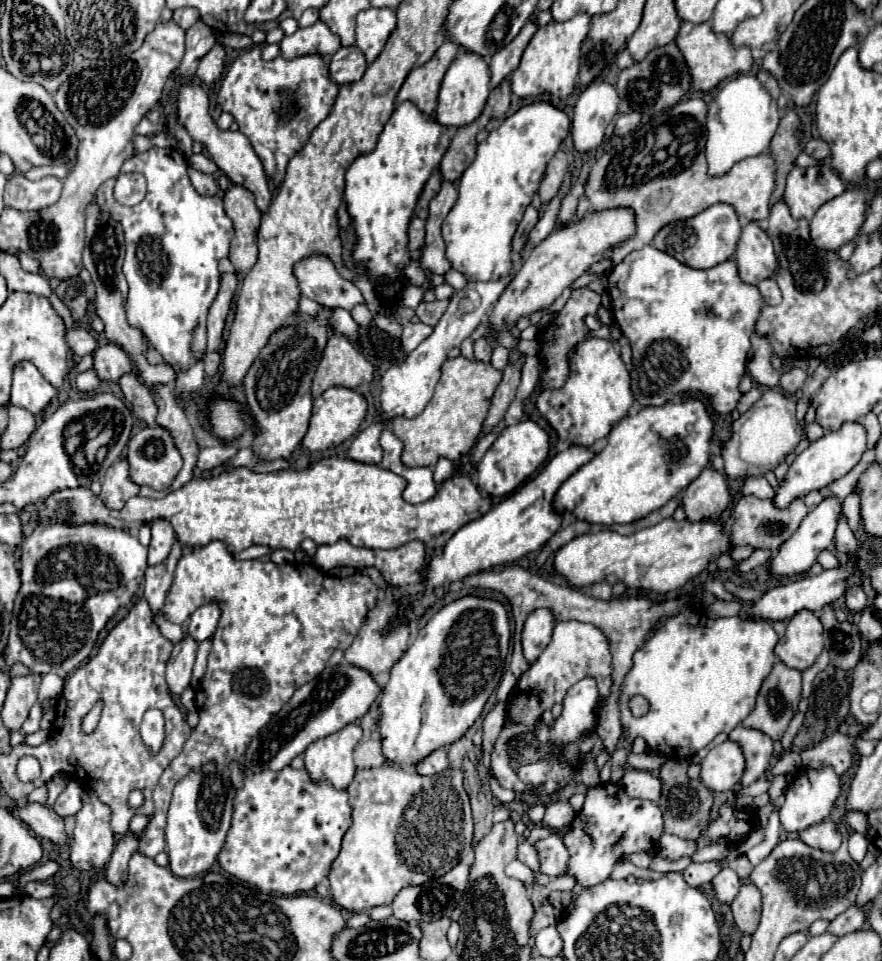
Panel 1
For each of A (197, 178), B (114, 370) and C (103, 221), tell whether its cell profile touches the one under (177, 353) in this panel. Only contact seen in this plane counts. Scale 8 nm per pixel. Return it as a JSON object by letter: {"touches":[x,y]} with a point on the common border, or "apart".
{"A":{"touches":[195,189]},"B":"apart","C":{"touches":[122,271]}}

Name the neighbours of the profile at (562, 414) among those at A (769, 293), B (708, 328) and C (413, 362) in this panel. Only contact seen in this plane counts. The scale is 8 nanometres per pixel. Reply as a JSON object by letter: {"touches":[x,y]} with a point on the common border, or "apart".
{"A":"apart","B":{"touches":[630,388]},"C":"apart"}

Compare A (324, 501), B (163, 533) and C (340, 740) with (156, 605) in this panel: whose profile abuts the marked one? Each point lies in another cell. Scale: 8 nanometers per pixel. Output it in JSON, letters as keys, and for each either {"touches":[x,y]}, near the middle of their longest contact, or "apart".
{"A":{"touches":[181,544]},"B":{"touches":[166,558]},"C":"apart"}

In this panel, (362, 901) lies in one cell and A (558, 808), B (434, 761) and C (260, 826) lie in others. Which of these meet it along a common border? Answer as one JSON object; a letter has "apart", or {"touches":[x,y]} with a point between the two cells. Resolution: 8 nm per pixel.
{"A":"apart","B":{"touches":[432,774]},"C":{"touches":[344,834]}}

